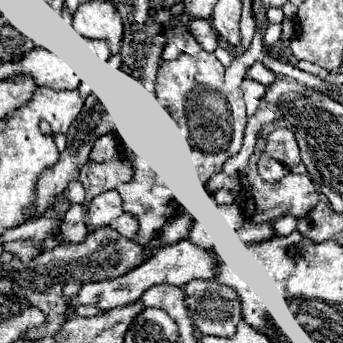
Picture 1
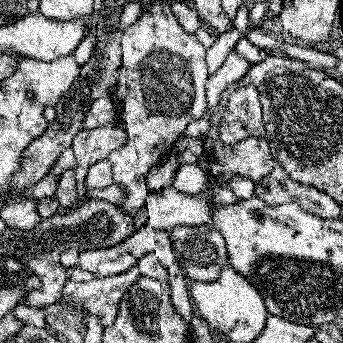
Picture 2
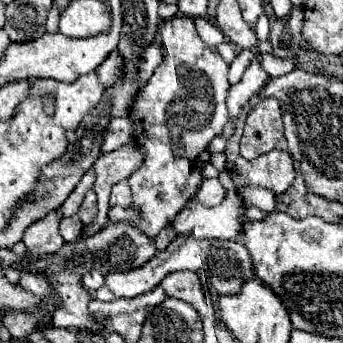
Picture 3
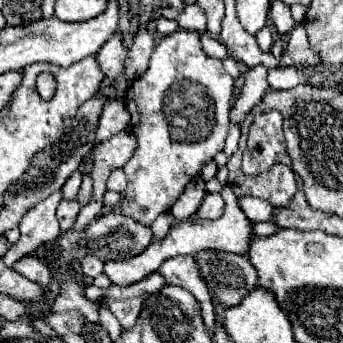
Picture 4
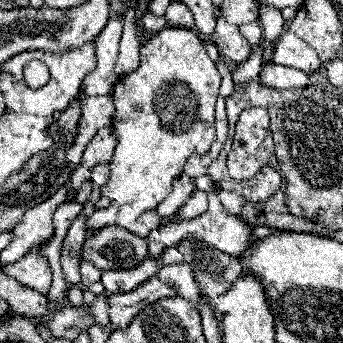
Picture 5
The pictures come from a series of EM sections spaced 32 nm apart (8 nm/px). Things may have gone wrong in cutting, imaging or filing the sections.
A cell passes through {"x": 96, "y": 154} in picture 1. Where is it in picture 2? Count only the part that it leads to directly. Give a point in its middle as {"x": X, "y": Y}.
{"x": 102, "y": 112}

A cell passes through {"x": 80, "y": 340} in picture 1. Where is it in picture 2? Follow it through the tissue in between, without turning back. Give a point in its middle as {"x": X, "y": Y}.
{"x": 102, "y": 297}

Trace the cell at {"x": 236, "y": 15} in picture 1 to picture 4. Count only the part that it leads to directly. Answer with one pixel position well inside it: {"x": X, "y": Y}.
{"x": 242, "y": 46}

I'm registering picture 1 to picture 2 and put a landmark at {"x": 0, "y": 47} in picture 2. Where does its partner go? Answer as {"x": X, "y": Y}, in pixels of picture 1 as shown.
{"x": 9, "y": 77}

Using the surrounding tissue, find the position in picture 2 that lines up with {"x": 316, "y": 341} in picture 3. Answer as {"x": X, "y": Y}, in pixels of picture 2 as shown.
{"x": 291, "y": 328}

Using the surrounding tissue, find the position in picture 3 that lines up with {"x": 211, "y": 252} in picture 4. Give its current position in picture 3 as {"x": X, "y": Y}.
{"x": 208, "y": 238}

